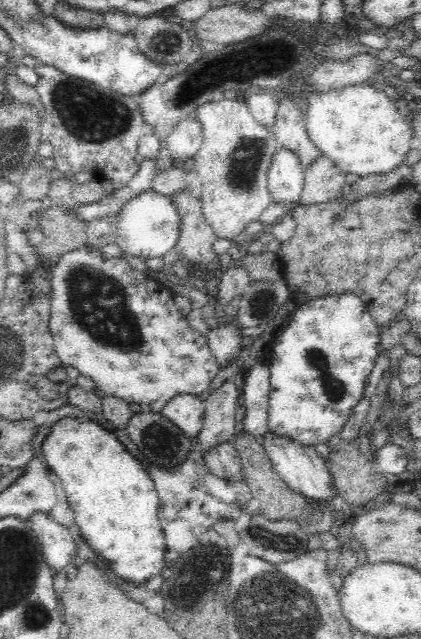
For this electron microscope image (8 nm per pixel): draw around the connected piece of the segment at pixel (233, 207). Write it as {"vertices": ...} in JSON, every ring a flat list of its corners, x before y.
{"vertices":[[244,97,205,103,194,117,203,124,202,146,192,157,192,169,202,181,200,200,205,222,218,239,233,241,274,203,267,171,280,146,274,132,253,117]]}

